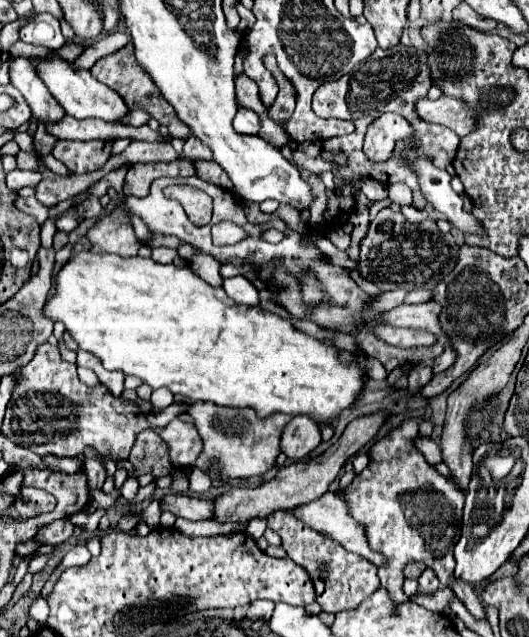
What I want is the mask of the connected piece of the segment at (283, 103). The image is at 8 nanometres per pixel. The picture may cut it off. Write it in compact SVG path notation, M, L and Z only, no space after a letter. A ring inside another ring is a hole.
M267 56L267 68L269 68L269 72L273 74L273 78L277 80L277 86L279 86L279 94L277 94L273 106L271 106L267 112L269 112L269 116L271 116L277 124L281 124L281 122L287 120L287 118L293 114L293 110L295 110L295 88L293 88L293 84L283 76L283 72L279 70L275 56Z

